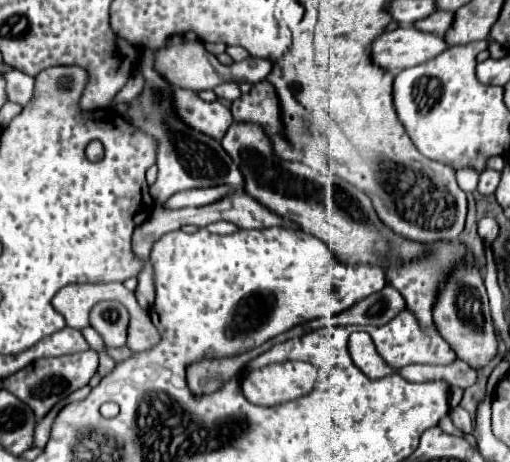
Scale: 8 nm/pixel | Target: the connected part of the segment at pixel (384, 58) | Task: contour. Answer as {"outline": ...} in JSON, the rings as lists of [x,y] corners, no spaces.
{"outline":[[[398,27],[372,41],[370,59],[374,65],[396,73],[406,67],[420,65],[446,49],[446,41],[438,35],[422,33],[414,27]]]}

